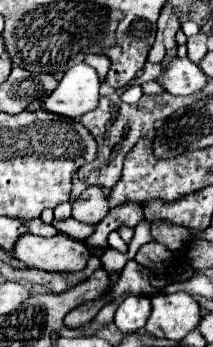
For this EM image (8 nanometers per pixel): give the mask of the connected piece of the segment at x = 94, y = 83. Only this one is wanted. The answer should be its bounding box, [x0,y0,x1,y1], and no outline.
[43,63,101,117]

